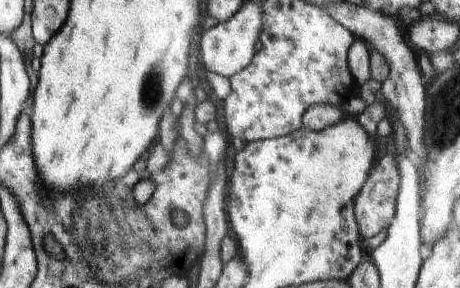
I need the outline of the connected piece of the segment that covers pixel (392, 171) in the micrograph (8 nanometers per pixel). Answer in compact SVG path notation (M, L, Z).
M392 154L383 155L378 165L371 167L353 207L364 237L370 239L392 223L400 180L399 165Z

